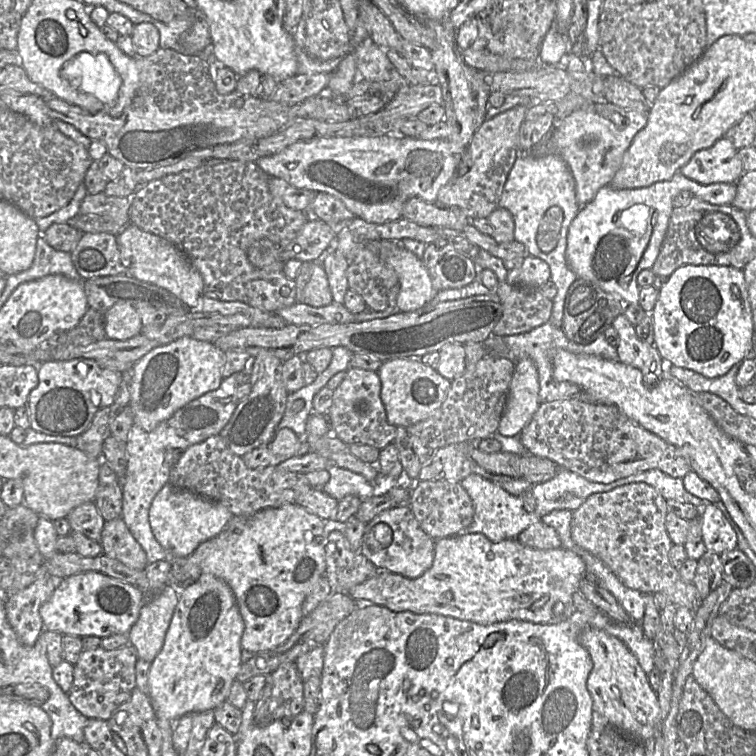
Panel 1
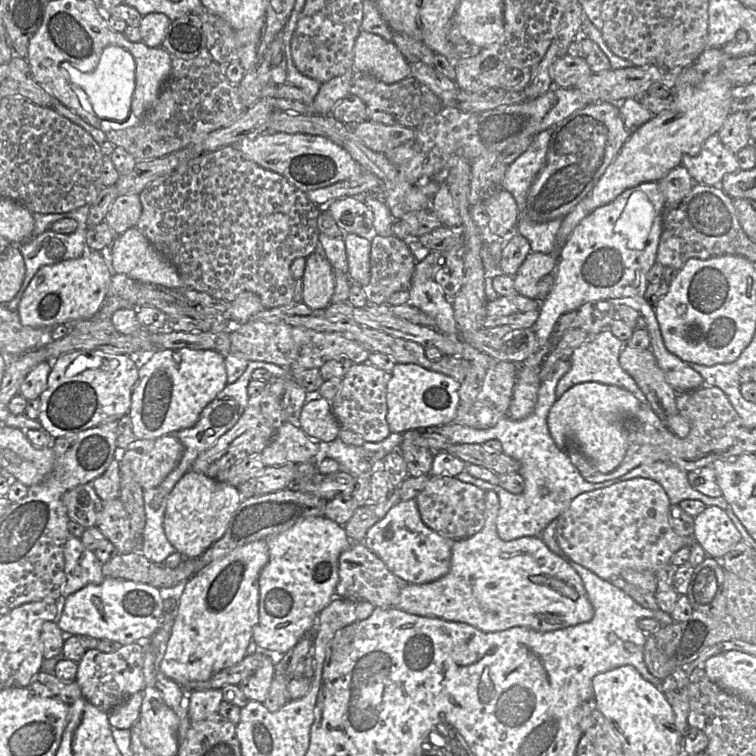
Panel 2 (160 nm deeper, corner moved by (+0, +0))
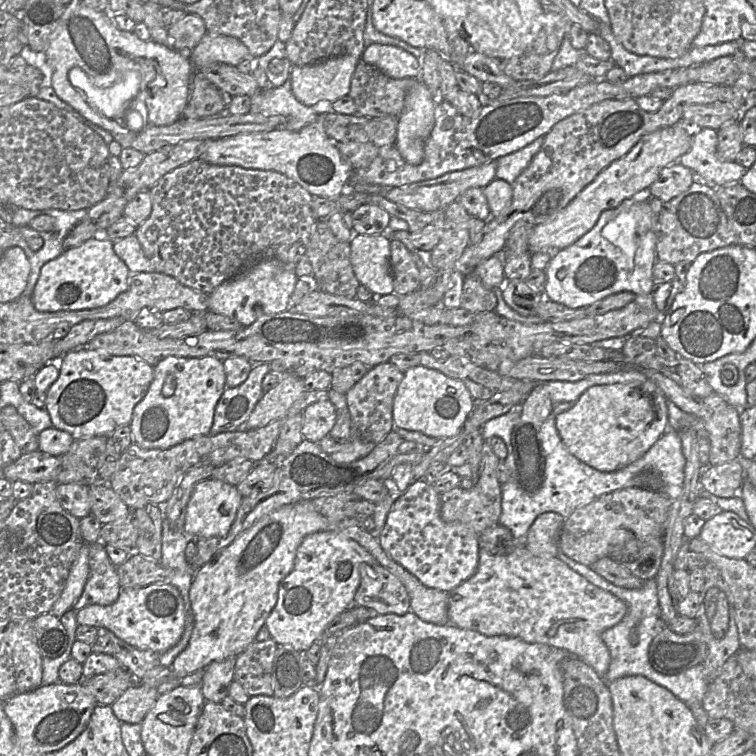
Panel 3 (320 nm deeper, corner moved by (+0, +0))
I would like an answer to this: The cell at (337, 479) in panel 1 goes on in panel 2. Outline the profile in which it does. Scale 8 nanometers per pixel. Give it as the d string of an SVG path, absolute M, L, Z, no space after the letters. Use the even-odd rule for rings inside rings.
M390 433L383 441L365 442L362 446L344 443L339 437L324 445L323 455L334 459L339 464L339 471L355 478L380 465L383 456L398 449L402 434Z

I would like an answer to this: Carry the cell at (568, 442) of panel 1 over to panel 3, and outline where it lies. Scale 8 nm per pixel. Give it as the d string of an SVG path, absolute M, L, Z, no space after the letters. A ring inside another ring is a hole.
M715 392L702 401L710 411L710 419L703 420L710 443L707 467L739 459L741 423L736 409Z

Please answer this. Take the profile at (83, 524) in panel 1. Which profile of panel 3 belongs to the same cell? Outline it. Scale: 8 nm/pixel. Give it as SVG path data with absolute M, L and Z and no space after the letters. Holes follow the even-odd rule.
M57 484L55 493L60 505L74 517L81 519L92 514L89 485Z

